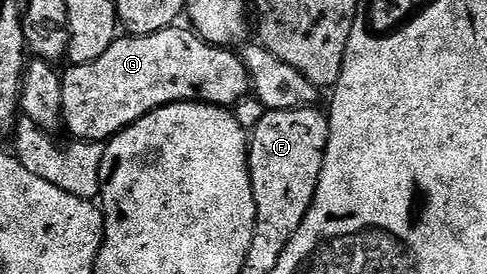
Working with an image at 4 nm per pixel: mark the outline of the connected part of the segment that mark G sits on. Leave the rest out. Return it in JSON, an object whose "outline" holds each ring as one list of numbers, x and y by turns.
{"outline":[[176,24,161,32,153,32,153,36,116,37,115,43,105,48,105,52,97,56,97,60,84,66,68,65,67,71,62,71,63,126,72,134,72,139,106,143,120,130,162,106,174,102,207,102,210,106,233,108,242,98,252,93,249,72,242,57,234,49,215,46,206,42,194,29,182,30,181,27,182,25]]}

